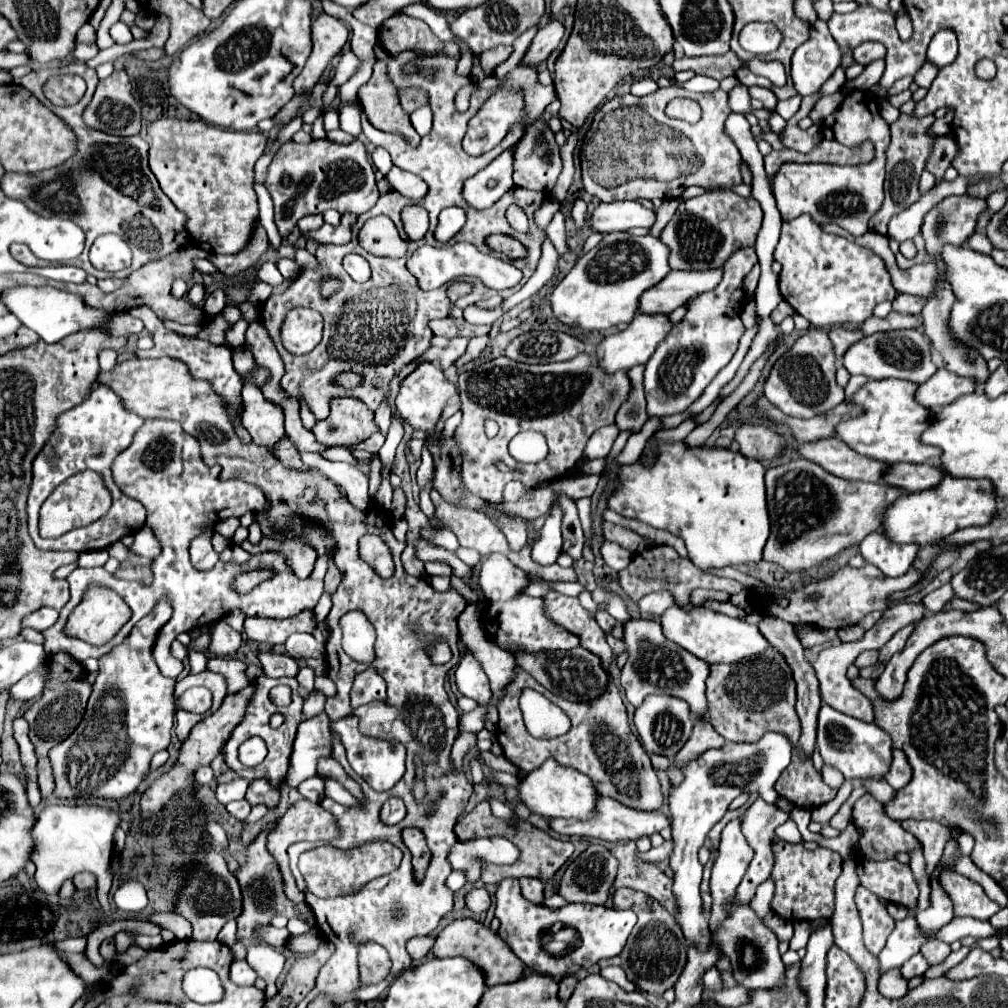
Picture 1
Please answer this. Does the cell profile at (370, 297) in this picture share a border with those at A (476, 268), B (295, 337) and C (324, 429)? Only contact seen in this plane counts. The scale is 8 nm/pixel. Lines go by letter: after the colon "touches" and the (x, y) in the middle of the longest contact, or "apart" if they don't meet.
A: touches (416, 280)
B: touches (321, 331)
C: touches (329, 409)

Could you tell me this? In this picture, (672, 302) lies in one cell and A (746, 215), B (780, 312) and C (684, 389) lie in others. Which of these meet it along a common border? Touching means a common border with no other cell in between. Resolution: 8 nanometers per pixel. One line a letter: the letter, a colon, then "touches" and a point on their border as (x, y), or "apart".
A: touches (696, 270)
B: apart
C: touches (708, 290)

